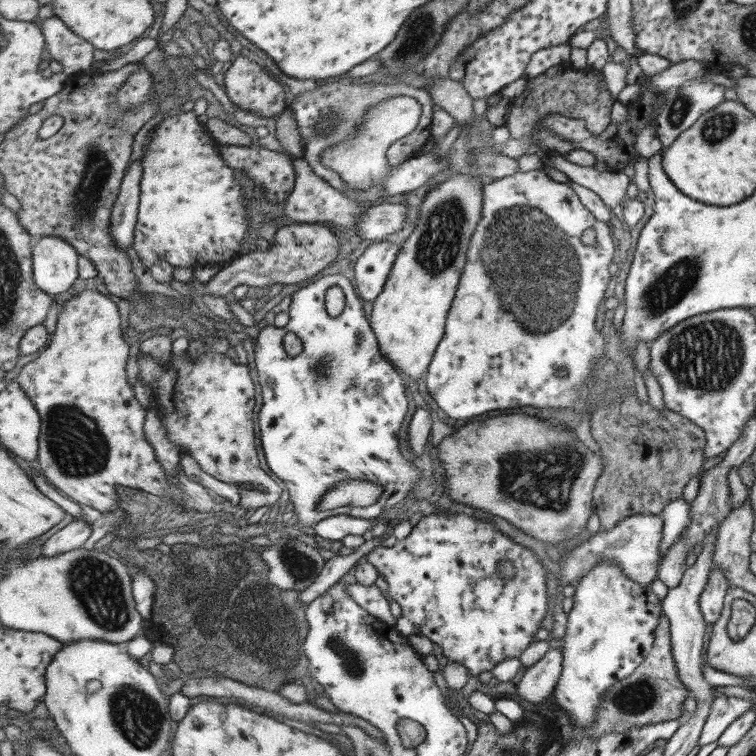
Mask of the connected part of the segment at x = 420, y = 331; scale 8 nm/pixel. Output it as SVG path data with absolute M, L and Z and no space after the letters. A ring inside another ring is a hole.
M475 174L453 175L427 193L421 204L419 218L413 232L400 250L384 291L373 302L370 320L380 343L380 351L385 360L413 380L423 378L423 374L428 372L433 359L436 358L437 346L440 346L439 342L444 339L447 314L451 310L451 304L458 290L457 286L461 282L465 262L467 262L467 250L477 232L476 226L482 219L484 186L477 177ZM451 224L455 226L453 228L455 236L449 236L447 226Z

